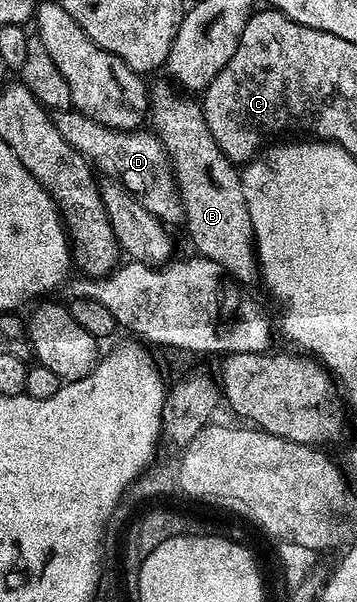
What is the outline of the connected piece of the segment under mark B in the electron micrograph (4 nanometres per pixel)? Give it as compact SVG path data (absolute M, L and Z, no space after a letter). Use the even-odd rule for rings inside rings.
M174 85L159 86L150 91L149 94L149 122L152 122L153 133L159 139L159 143L165 148L168 163L175 176L175 186L179 189L179 199L183 205L183 222L187 226L187 234L191 237L191 242L196 246L198 253L204 258L215 261L220 268L228 275L235 277L239 282L256 281L259 278L259 260L255 256L255 233L253 232L253 224L249 220L249 208L245 204L245 192L243 191L243 180L240 171L237 169L236 163L230 162L229 159L221 152L221 148L217 148L217 142L213 140L213 136L209 132L209 124L205 124L205 116L203 115L203 107L194 97L188 96L186 93L180 92Z

